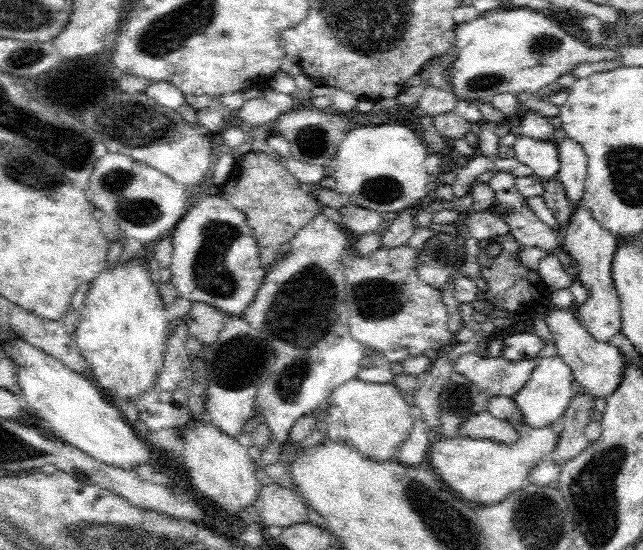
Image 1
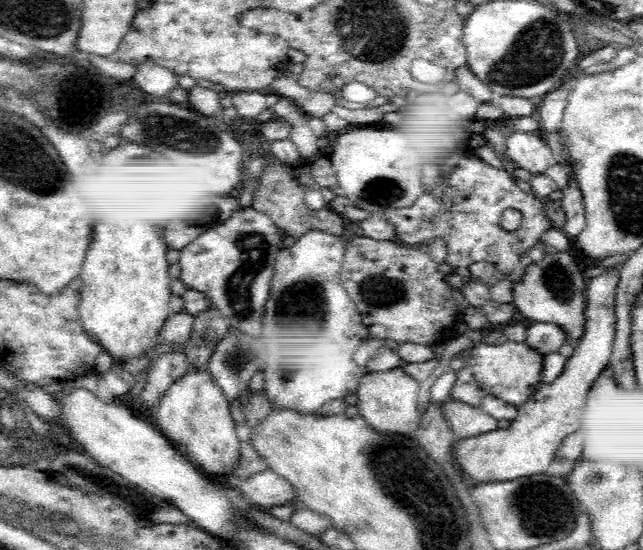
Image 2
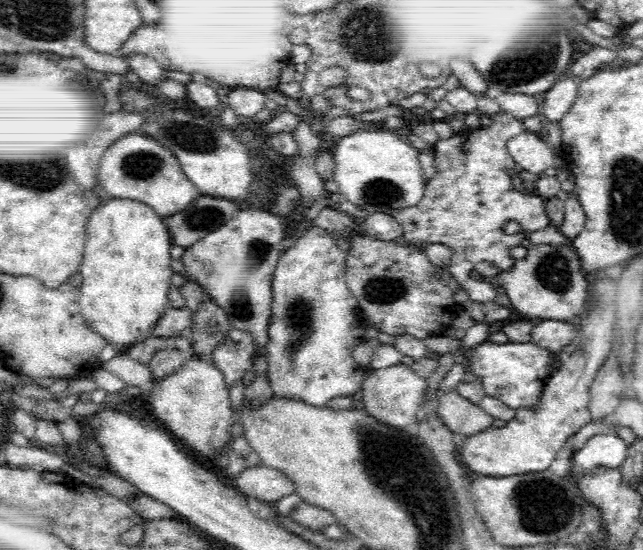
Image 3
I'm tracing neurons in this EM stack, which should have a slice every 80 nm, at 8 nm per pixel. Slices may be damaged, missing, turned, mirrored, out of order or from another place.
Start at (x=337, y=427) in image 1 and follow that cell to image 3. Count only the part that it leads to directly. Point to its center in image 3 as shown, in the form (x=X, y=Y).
(x=392, y=396)

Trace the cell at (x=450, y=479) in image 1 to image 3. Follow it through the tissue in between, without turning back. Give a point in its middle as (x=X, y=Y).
(x=531, y=442)

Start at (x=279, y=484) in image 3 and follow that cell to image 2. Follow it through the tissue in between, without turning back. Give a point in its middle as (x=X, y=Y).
(x=267, y=489)

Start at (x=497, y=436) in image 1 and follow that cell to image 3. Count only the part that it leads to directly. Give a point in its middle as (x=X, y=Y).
(x=462, y=417)

